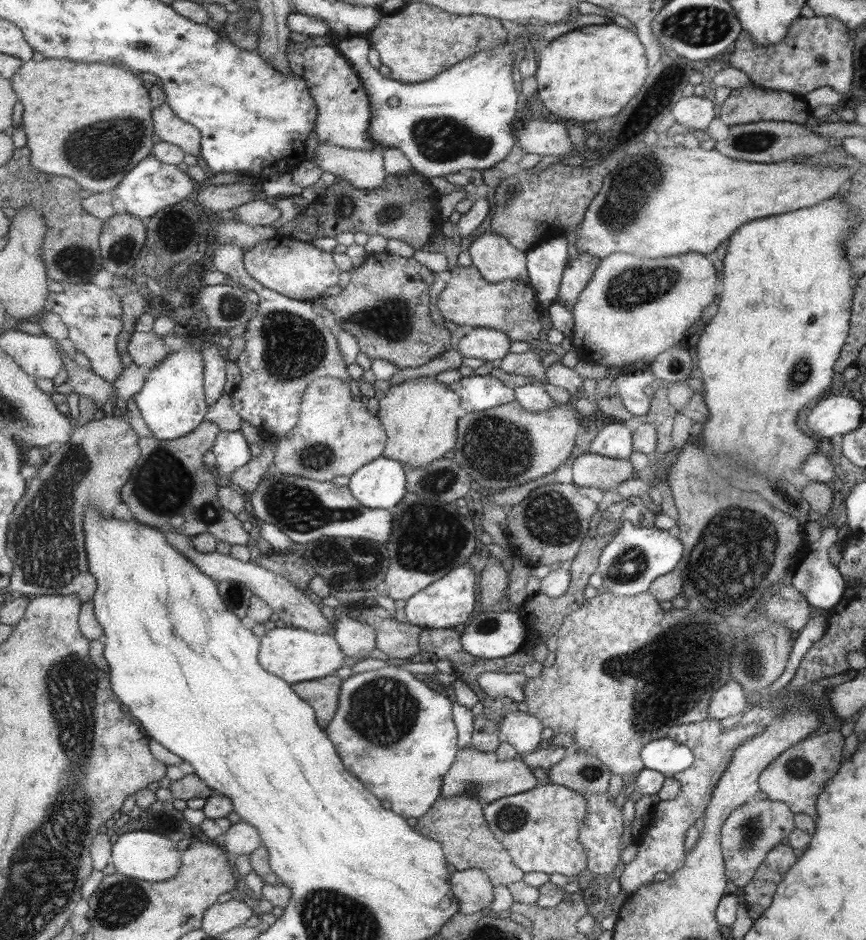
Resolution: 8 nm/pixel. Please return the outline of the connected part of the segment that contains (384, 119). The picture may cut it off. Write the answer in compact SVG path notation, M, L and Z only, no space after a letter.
M355 36L350 38L336 38L335 46L344 54L345 58L354 66L361 77L365 88L368 90L372 102L372 125L369 134L380 148L393 147L400 150L410 162L412 171L431 179L443 177L446 174L457 172L461 169L491 168L497 161L505 158L515 140L512 135L511 120L515 116L515 102L517 92L513 86L513 54L527 44L523 41L505 41L499 46L473 53L471 56L460 60L447 70L436 74L435 77L423 82L402 83L391 76L387 78L379 73L377 68L369 64L367 56L372 44L370 36Z

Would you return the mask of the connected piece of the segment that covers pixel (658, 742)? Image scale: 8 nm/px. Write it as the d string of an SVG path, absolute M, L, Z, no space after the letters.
M668 736L648 742L640 750L640 760L644 768L655 770L665 776L672 776L689 768L693 759L689 748Z

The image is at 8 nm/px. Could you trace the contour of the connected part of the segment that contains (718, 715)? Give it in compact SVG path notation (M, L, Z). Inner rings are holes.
M731 679L712 694L712 700L708 704L708 716L721 720L721 718L744 712L749 706L741 685Z

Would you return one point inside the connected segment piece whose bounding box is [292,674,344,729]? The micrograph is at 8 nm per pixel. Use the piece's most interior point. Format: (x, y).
(323, 694)

